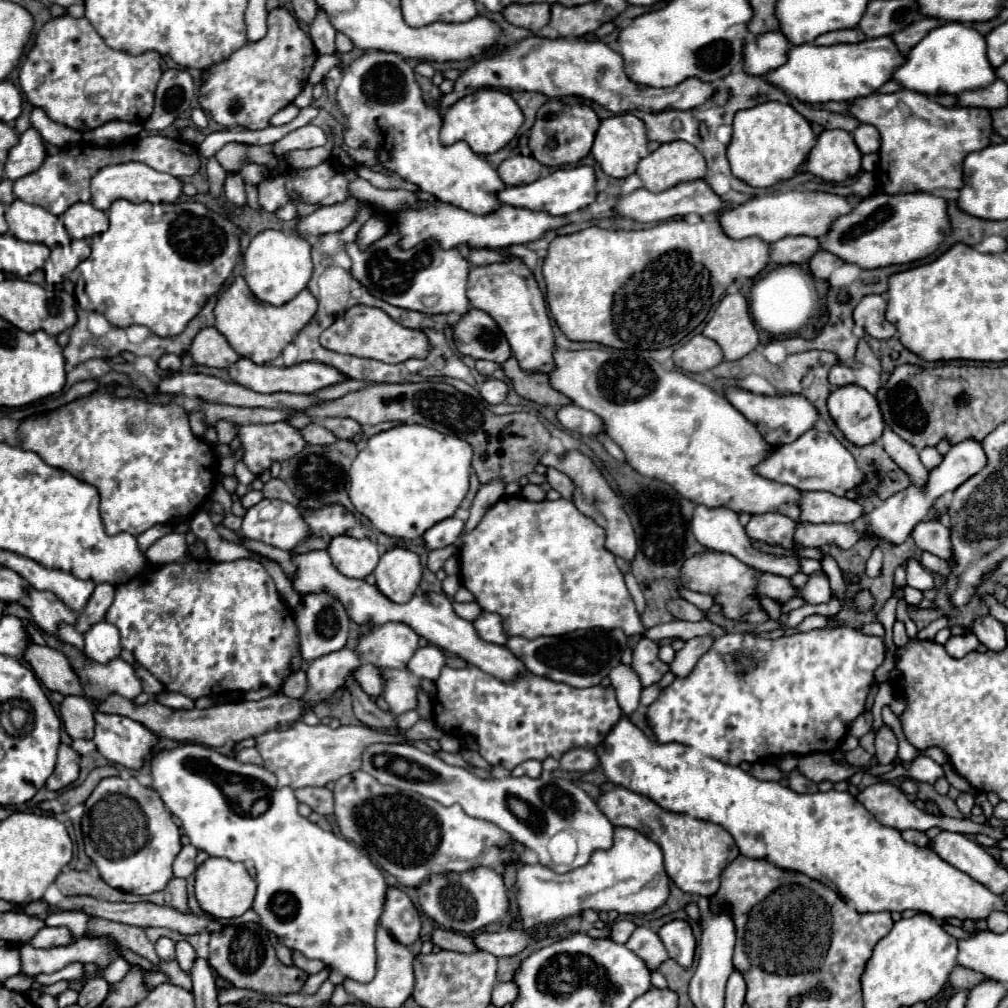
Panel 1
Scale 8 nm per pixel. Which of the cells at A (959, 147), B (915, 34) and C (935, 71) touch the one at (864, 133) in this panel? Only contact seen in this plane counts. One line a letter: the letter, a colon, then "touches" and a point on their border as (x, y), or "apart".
A: touches (878, 132)
B: apart
C: apart

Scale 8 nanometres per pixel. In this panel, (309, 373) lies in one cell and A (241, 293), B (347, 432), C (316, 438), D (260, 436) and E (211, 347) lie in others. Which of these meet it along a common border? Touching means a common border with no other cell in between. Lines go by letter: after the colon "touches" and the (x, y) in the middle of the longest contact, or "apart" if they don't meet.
A: touches (255, 362)
B: apart
C: apart
D: apart
E: touches (234, 363)

